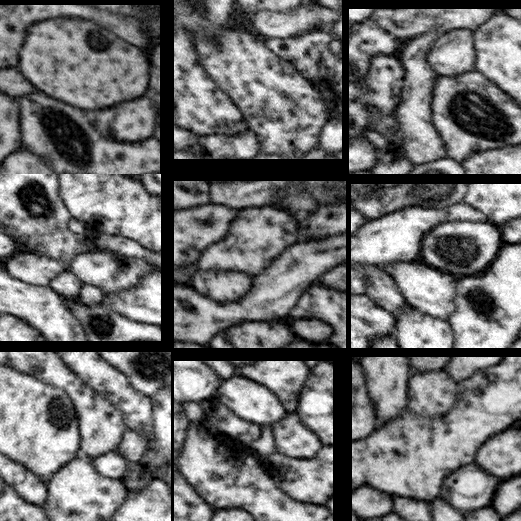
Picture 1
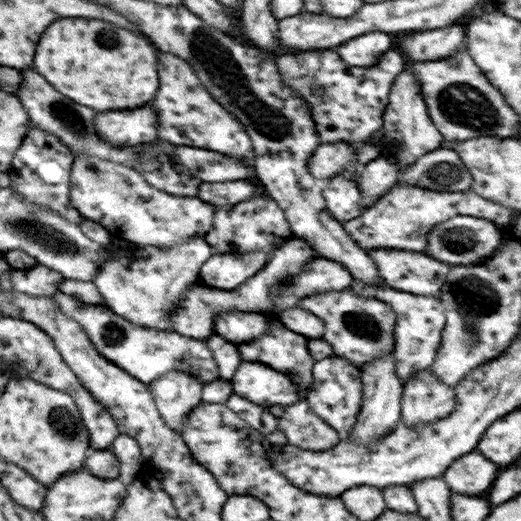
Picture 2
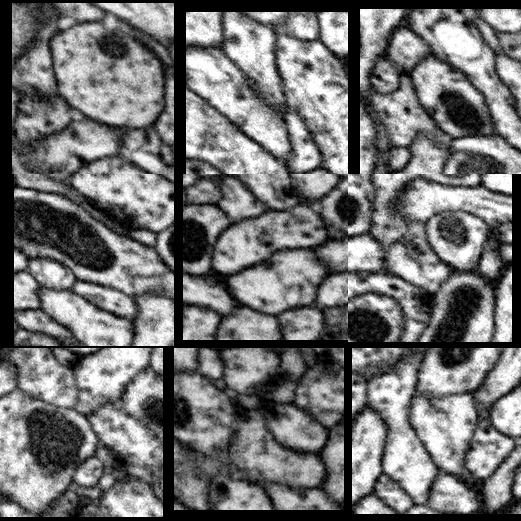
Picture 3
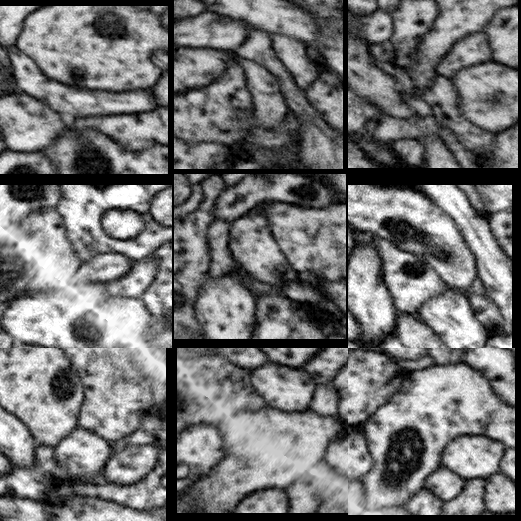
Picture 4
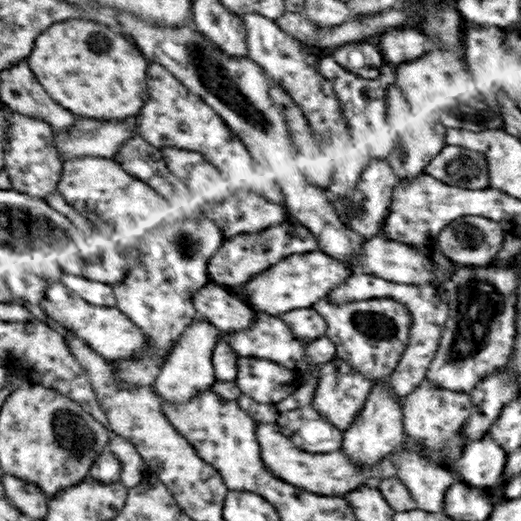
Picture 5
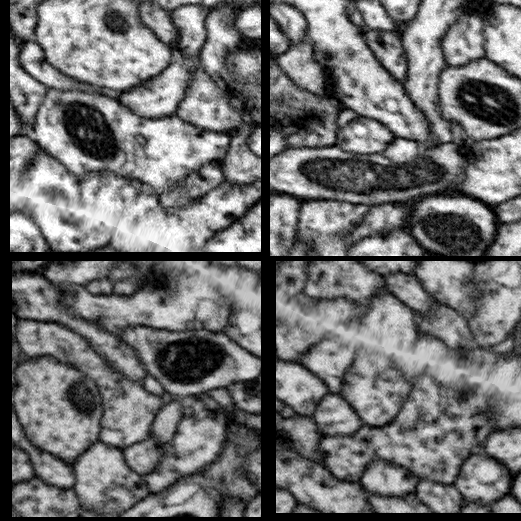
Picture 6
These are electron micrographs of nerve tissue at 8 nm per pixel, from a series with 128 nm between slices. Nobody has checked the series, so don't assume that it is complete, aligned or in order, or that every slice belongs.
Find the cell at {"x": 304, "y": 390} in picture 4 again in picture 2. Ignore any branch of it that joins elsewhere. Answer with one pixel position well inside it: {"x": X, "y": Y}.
{"x": 255, "y": 382}

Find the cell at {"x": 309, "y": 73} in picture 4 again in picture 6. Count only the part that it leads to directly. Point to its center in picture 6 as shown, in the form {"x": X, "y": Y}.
{"x": 291, "y": 20}

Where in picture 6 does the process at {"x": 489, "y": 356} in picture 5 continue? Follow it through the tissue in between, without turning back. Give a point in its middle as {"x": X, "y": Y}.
{"x": 504, "y": 280}

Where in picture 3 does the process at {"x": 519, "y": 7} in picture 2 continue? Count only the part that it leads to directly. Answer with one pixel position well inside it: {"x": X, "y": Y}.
{"x": 504, "y": 17}

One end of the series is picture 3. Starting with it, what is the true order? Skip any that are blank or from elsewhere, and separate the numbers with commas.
3, 5, 2, 1, 6, 4

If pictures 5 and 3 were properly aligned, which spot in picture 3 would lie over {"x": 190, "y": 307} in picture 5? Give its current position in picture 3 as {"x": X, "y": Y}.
{"x": 193, "y": 302}

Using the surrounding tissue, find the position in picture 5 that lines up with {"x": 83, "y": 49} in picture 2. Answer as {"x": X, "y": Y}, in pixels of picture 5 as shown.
{"x": 77, "y": 52}

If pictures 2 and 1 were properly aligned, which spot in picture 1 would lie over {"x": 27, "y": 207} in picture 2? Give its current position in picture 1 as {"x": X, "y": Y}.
{"x": 14, "y": 200}

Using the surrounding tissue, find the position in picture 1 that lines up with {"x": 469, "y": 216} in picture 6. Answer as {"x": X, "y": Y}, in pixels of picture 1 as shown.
{"x": 471, "y": 234}

